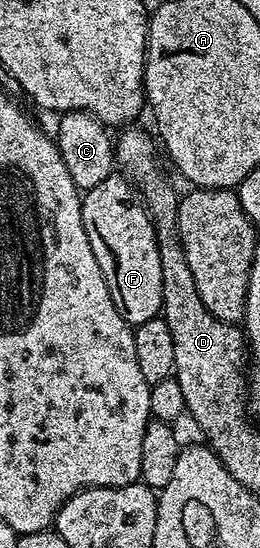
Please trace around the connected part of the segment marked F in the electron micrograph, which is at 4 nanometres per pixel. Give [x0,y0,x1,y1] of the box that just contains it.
[81,176,163,326]

